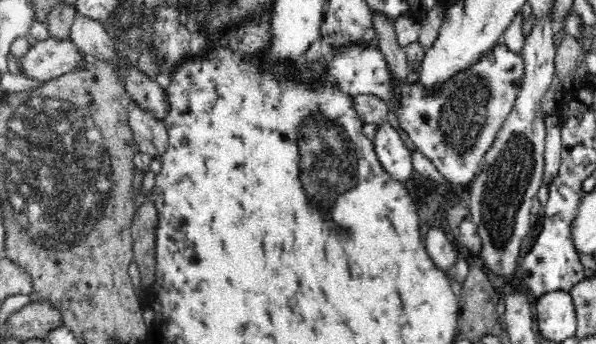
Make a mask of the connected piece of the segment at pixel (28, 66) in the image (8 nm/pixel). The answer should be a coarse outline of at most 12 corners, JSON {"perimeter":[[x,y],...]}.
{"perimeter":[[69,41],[31,43],[19,59],[29,79],[51,81],[83,63]]}

